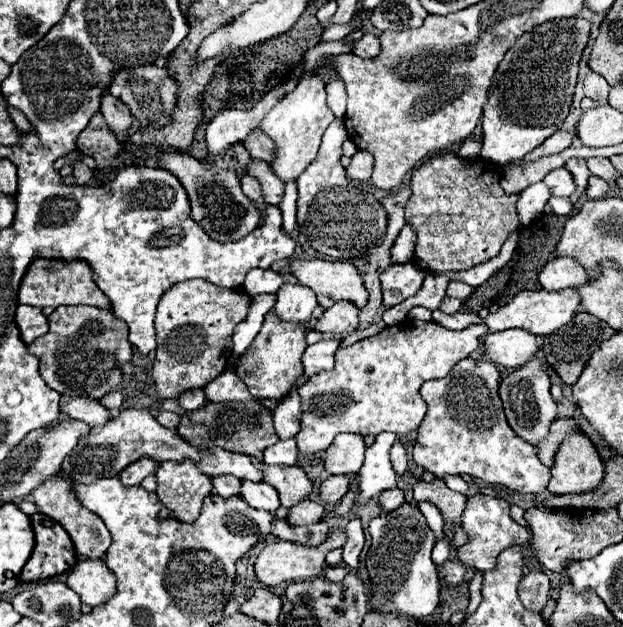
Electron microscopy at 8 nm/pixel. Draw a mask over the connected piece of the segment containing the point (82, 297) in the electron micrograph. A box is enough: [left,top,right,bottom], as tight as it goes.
[19,260,109,310]

